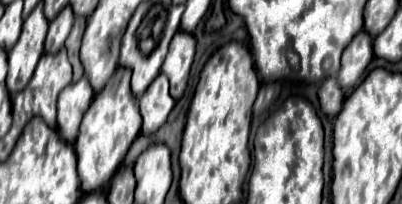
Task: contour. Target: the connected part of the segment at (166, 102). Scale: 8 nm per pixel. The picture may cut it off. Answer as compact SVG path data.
M161 73L153 85L145 91L145 97L139 99L141 117L143 117L143 135L153 135L159 127L165 125L175 101L169 97L169 81L165 81L165 75Z

